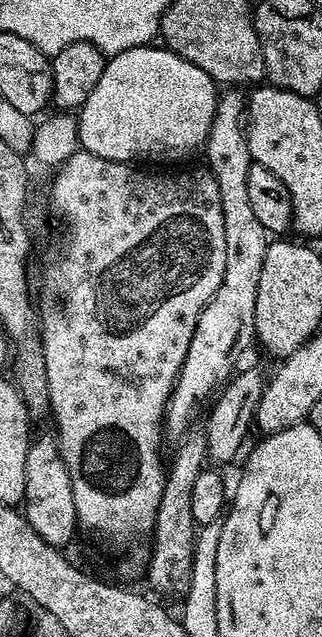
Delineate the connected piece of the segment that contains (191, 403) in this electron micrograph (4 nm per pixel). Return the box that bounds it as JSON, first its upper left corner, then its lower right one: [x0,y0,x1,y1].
[163,89,270,438]

